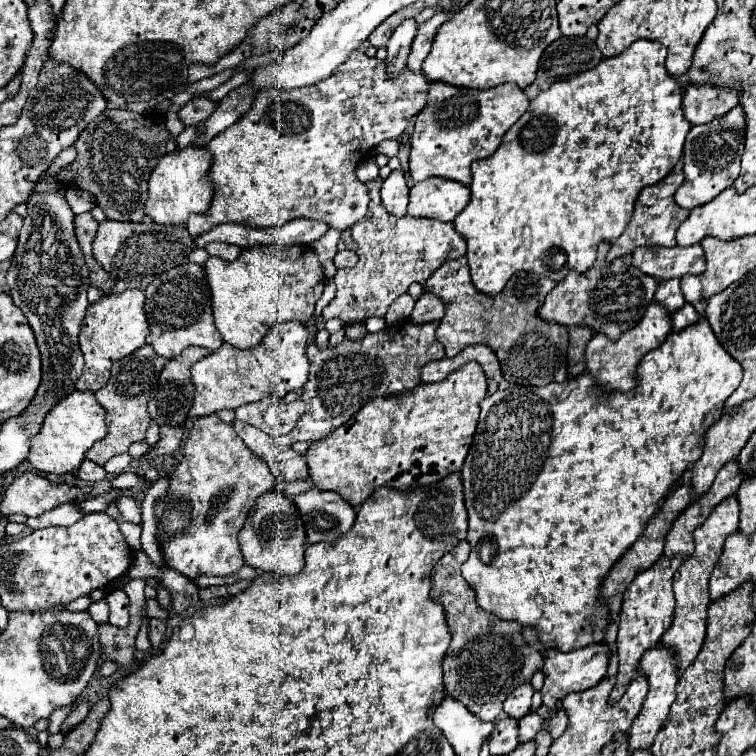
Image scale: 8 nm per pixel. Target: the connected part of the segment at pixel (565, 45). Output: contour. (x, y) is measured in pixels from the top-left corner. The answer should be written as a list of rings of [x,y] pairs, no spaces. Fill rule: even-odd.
[[[561,37],[545,49],[541,57],[535,83],[525,89],[529,99],[535,99],[539,91],[551,87],[555,81],[571,79],[579,73],[593,69],[601,61],[595,41],[587,37]]]

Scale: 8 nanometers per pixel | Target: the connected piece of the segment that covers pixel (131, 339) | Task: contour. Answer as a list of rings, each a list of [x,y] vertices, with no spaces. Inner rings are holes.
[[[127,289],[119,295],[103,295],[97,303],[87,307],[87,315],[83,319],[79,333],[79,345],[85,357],[85,371],[77,381],[79,391],[101,389],[109,381],[111,365],[117,359],[123,359],[129,353],[137,351],[141,345],[145,345],[145,339],[149,335],[149,323],[143,305],[145,305],[143,291]]]

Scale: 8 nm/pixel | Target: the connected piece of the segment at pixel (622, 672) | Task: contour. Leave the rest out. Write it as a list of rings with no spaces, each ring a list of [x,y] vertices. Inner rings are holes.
[[[661,557],[649,571],[641,573],[641,583],[639,583],[639,575],[631,581],[631,585],[625,591],[625,599],[623,599],[623,607],[619,613],[619,635],[617,635],[617,651],[619,651],[619,673],[617,673],[617,685],[611,691],[611,703],[619,701],[625,691],[629,681],[633,679],[637,665],[641,661],[641,655],[661,639],[661,635],[671,627],[671,619],[673,619],[673,607],[675,607],[675,597],[673,597],[673,589],[671,589],[671,579],[675,575],[675,571],[679,569],[679,565],[685,561],[687,557]]]

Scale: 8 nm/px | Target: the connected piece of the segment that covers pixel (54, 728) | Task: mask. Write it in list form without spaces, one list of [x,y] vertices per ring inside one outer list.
[[[67,705],[67,707],[57,707],[53,711],[53,715],[49,717],[49,733],[59,733],[61,729],[61,723],[65,721],[65,717],[73,711],[73,705]]]

